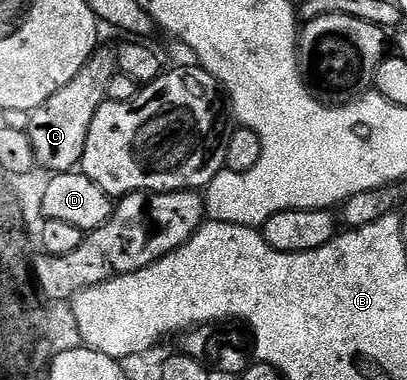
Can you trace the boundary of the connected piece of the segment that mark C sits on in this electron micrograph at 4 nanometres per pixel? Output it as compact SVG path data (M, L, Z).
M98 47L91 59L67 83L67 87L59 87L47 103L28 114L27 132L34 162L46 169L46 174L71 173L80 166L83 159L83 147L87 143L87 131L91 131L91 119L95 119L95 111L107 100L107 87L113 74L117 72L117 55L111 48Z

